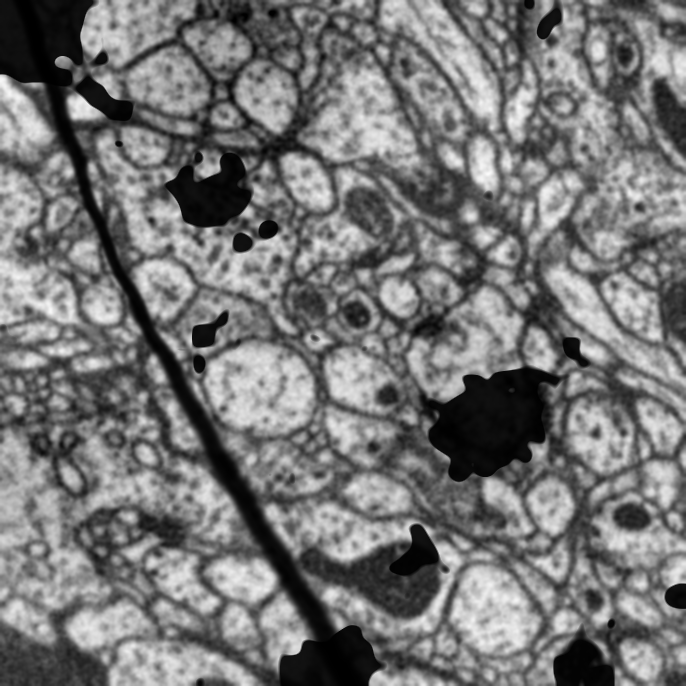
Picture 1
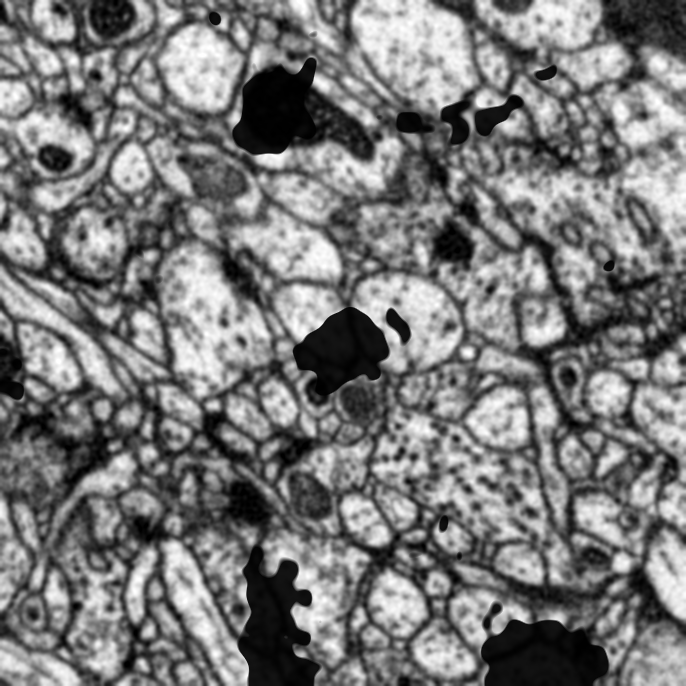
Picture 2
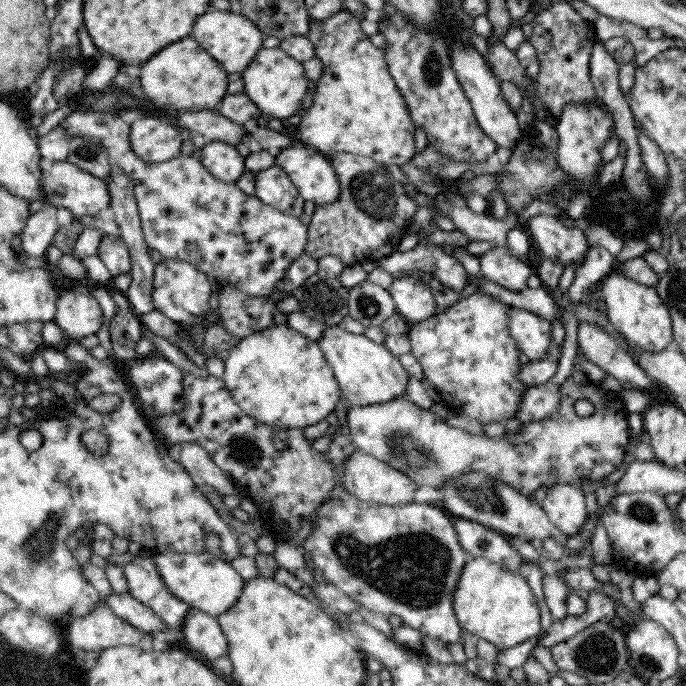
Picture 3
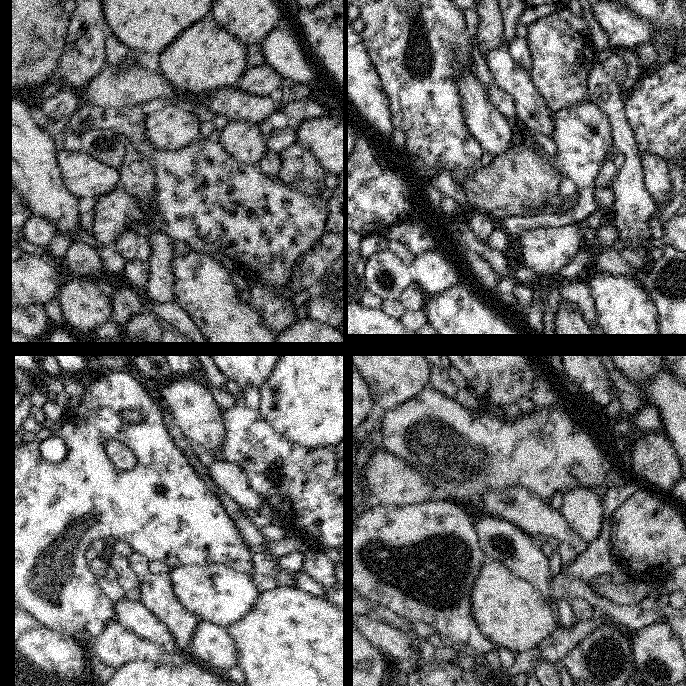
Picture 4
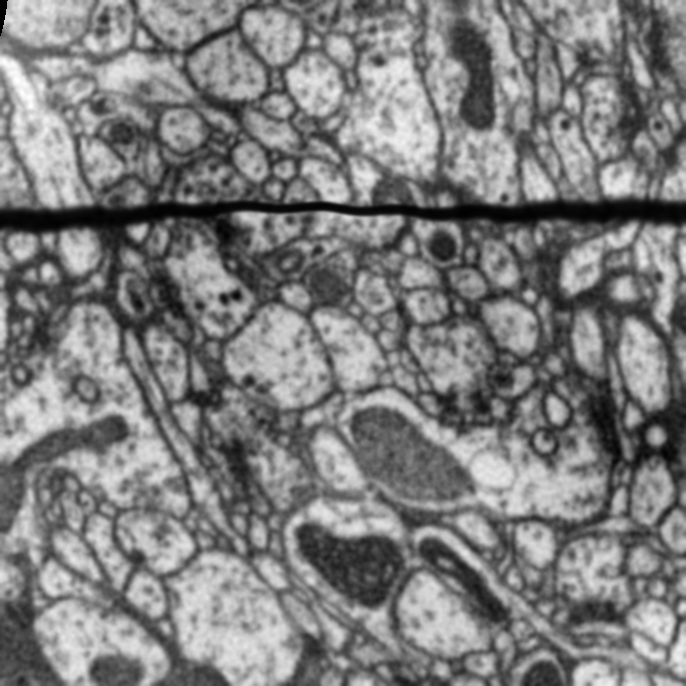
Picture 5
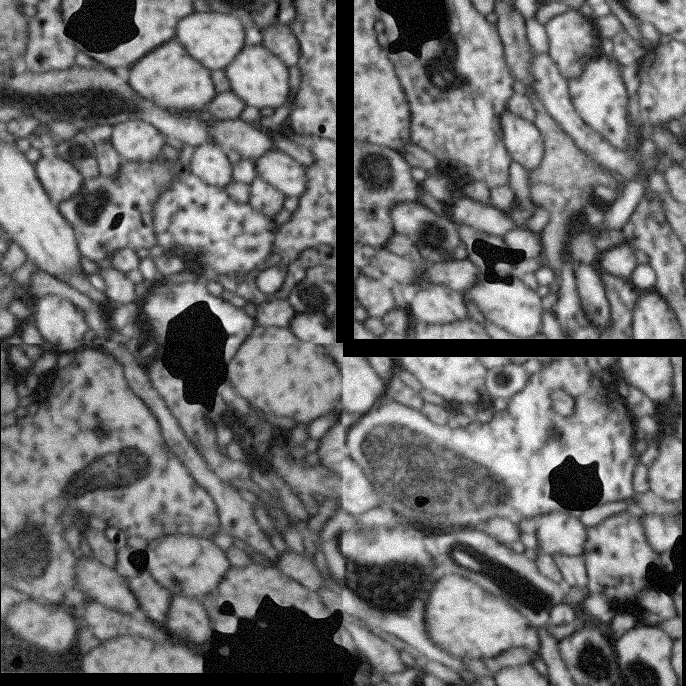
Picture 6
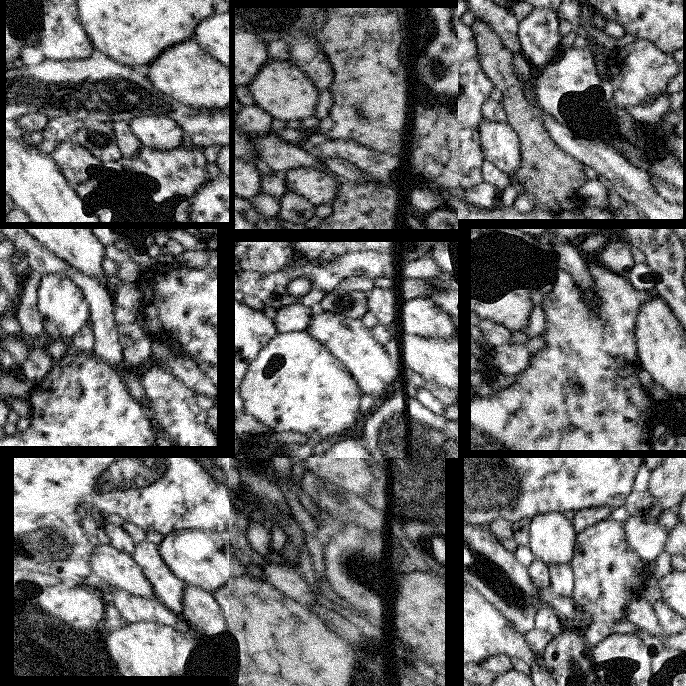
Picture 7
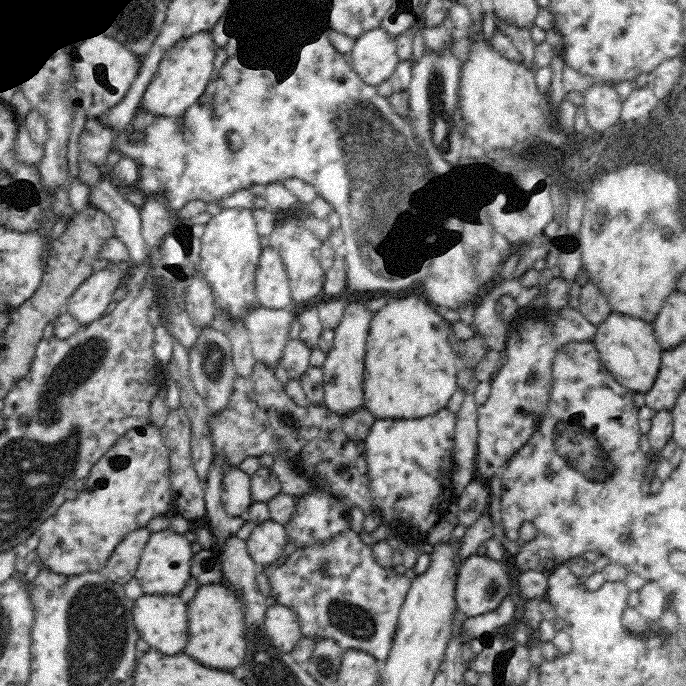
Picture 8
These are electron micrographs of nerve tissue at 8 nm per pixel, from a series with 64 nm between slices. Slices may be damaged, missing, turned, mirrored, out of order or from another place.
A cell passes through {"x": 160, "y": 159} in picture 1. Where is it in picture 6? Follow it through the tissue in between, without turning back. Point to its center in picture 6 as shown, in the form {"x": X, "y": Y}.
{"x": 139, "y": 142}

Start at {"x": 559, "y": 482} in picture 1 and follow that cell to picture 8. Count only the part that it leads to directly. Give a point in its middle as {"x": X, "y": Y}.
{"x": 374, "y": 56}

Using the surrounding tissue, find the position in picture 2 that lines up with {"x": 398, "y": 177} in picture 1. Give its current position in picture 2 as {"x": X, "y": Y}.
{"x": 276, "y": 520}

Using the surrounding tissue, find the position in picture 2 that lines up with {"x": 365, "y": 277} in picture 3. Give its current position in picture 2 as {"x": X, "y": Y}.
{"x": 321, "y": 423}

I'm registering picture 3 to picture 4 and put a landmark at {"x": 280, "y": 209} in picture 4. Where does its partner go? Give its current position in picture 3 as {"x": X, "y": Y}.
{"x": 256, "y": 227}

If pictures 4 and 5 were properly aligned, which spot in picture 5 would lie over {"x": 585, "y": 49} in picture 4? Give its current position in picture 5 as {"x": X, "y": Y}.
{"x": 632, "y": 103}

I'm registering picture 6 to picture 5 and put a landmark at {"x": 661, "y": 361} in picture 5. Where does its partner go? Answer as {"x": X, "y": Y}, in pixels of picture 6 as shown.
{"x": 673, "y": 322}

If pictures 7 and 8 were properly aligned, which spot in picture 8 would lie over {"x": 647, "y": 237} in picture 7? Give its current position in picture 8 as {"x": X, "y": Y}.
{"x": 95, "y": 152}

